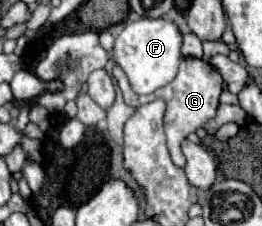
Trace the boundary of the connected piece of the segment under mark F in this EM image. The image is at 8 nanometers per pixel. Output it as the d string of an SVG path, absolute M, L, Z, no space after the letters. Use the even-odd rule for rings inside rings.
M138 19L128 23L124 31L116 37L112 57L118 67L126 73L130 87L138 95L150 95L156 89L164 87L176 77L178 65L182 61L182 33L174 21L168 19Z

